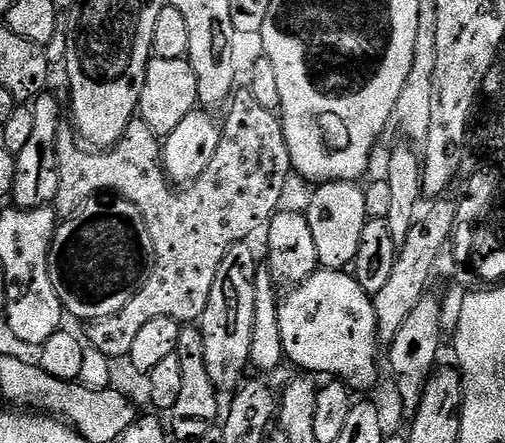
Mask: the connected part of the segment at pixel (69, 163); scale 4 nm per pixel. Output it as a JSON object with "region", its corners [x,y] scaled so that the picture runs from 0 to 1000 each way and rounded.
{"region":[[[487,194],[473,196],[461,210],[451,235],[453,244],[448,280],[444,271],[438,282],[440,309],[436,330],[428,339],[428,357],[420,357],[412,384],[404,384],[396,402],[388,402],[382,415],[358,429],[339,413],[321,375],[315,307],[279,266],[263,271],[240,316],[216,339],[154,343],[156,318],[150,314],[145,287],[117,287],[111,339],[119,420],[111,429],[105,458],[113,490],[131,494],[147,488],[172,451],[188,449],[200,436],[194,431],[204,424],[210,431],[204,436],[224,438],[228,445],[261,456],[269,474],[277,474],[289,524],[305,549],[305,591],[297,598],[297,623],[269,664],[269,673],[261,673],[261,682],[253,682],[253,691],[246,691],[238,709],[180,722],[168,734],[166,758],[176,783],[198,790],[198,797],[210,801],[218,815],[255,806],[261,772],[273,761],[277,743],[293,727],[301,727],[301,718],[384,727],[400,716],[420,659],[420,641],[428,632],[430,609],[453,560],[479,544],[493,544],[495,533],[507,530],[511,521],[517,526],[543,483],[552,476],[550,458],[554,438],[560,436],[564,404],[578,391],[574,341],[552,255],[523,248],[523,239],[507,230],[507,221]]]}

